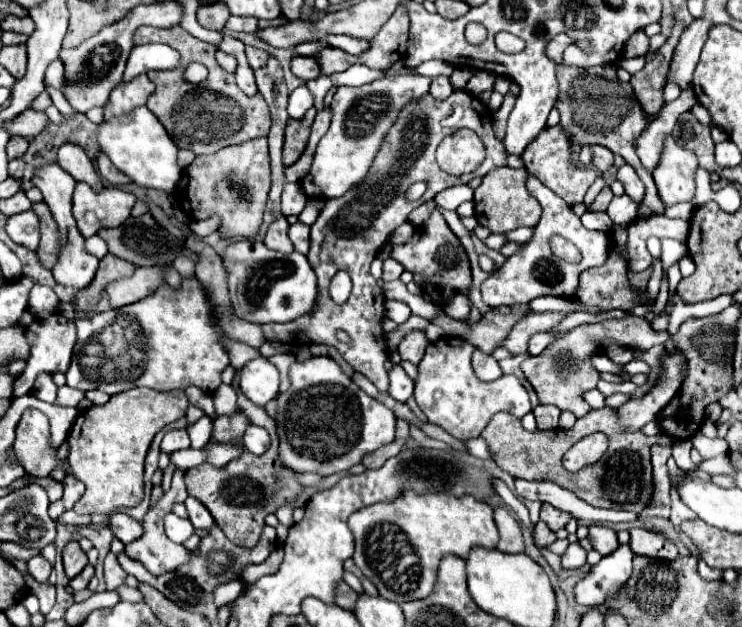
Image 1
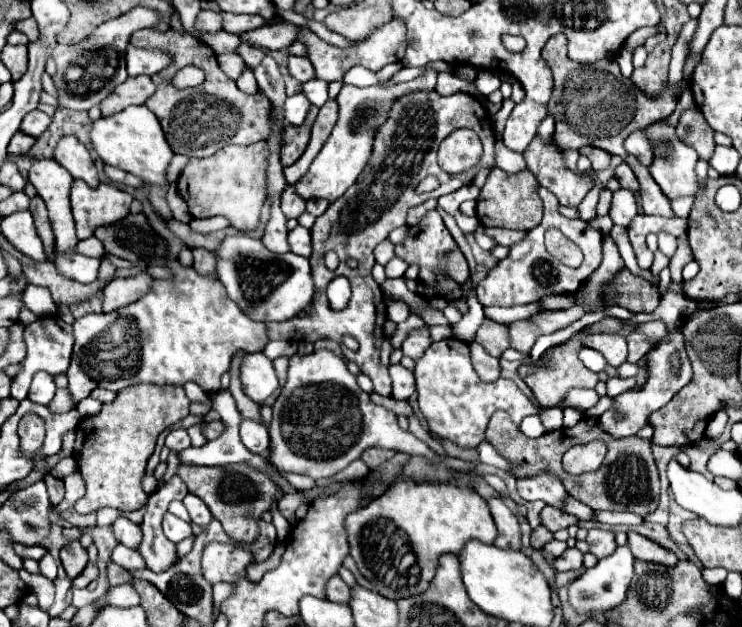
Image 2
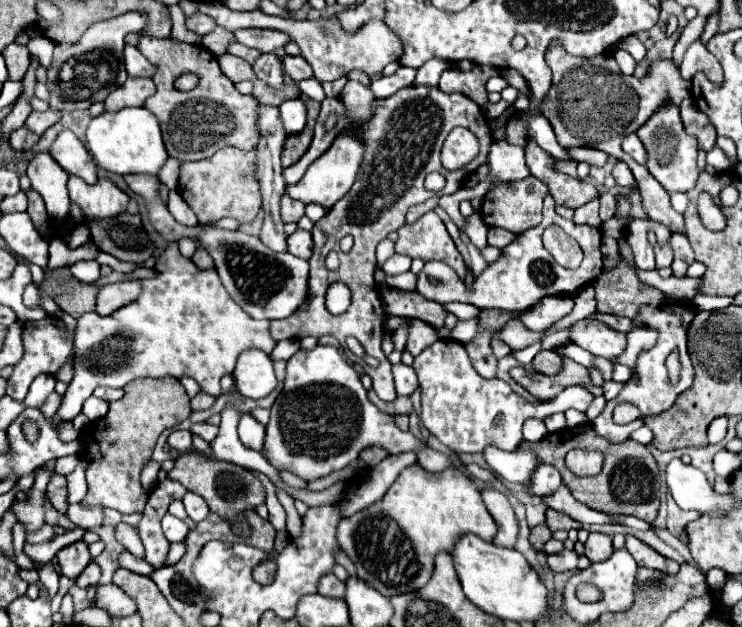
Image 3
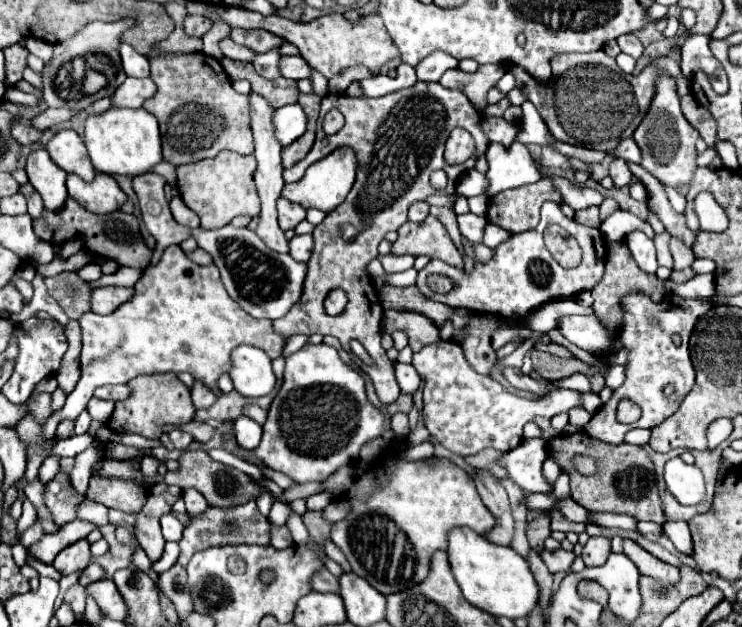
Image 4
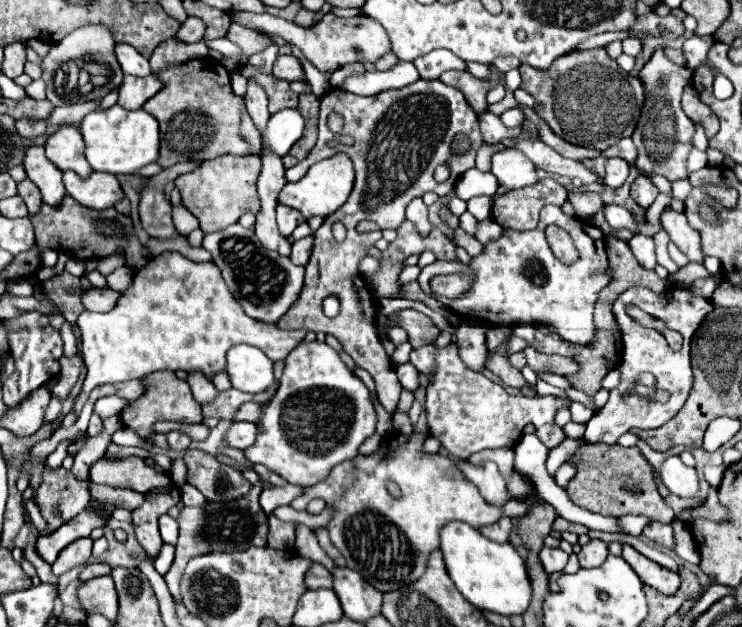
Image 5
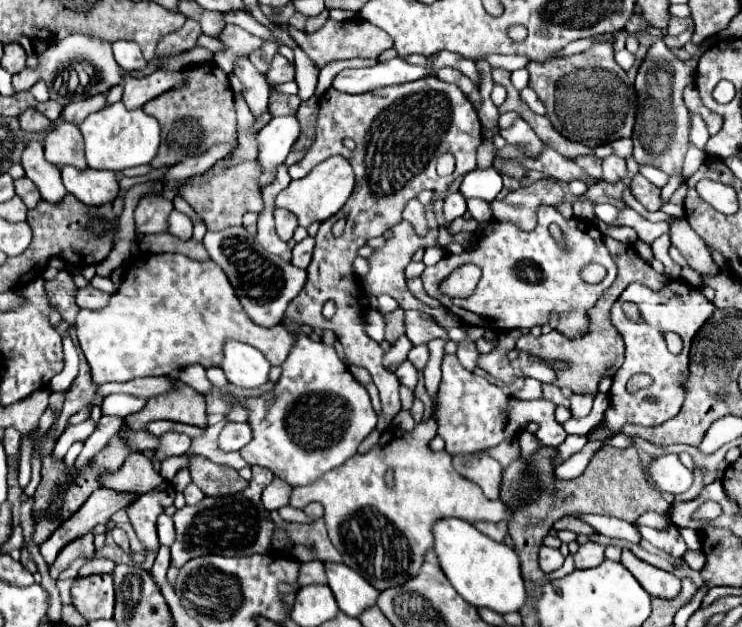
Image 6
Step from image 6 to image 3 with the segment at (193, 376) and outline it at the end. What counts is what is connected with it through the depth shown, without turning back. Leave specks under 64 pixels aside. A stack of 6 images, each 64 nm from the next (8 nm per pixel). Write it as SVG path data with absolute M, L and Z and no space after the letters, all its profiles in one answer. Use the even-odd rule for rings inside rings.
M200 390L194 398L192 398L192 410L208 410L214 404L214 396L206 394L204 390Z

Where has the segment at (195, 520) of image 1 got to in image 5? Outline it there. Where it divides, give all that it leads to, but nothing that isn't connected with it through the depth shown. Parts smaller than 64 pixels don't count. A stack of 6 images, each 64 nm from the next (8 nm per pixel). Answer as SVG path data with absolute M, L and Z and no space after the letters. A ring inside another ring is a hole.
M184 484L180 488L180 492L182 492L184 506L204 506L204 502L206 502L206 498L202 496L202 492L196 490L192 484Z

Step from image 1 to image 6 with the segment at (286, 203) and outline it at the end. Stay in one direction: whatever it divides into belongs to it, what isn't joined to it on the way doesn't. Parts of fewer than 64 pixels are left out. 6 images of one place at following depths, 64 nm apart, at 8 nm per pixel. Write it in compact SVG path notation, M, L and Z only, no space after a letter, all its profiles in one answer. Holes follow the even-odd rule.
M274 210L274 222L276 222L276 234L280 236L280 240L288 242L298 226L296 218L288 214L288 210Z

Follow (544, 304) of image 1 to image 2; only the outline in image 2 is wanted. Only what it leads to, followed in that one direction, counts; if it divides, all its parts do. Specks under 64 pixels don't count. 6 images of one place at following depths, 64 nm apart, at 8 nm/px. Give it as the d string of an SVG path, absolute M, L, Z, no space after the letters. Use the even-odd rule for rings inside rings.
M538 304L532 306L514 306L514 308L484 308L484 316L492 322L516 322L516 320L526 320L538 310Z

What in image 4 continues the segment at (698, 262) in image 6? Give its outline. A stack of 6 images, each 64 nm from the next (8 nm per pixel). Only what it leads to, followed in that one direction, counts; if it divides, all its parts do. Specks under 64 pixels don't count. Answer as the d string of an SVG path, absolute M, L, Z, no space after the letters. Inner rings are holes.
M628 164L628 166L630 166L630 170L632 170L632 174L638 176L638 178L644 182L644 186L648 188L648 192L652 194L652 202L648 202L648 206L652 206L652 208L656 210L656 214L658 214L658 218L662 220L666 232L668 232L670 236L682 240L688 248L692 248L692 244L694 244L694 240L696 240L696 234L686 226L684 214L678 214L678 212L672 210L672 206L670 206L670 202L668 202L668 198L666 198L666 192L664 192L664 188L662 188L662 184L660 184L660 180L656 180L652 174L648 174L648 172L646 172L642 166L638 166L638 164Z

